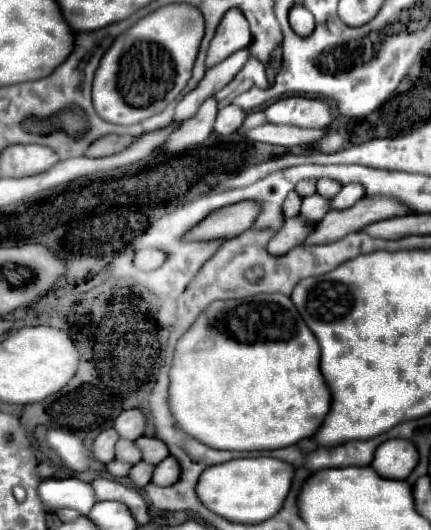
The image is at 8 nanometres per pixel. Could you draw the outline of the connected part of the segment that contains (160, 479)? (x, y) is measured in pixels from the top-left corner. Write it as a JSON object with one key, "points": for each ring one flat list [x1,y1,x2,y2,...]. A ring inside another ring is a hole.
{"points":[[168,456,160,464,156,464,150,482,156,484,156,486,170,486,170,484,174,484,178,480,178,474,180,474,178,462,172,456]]}

